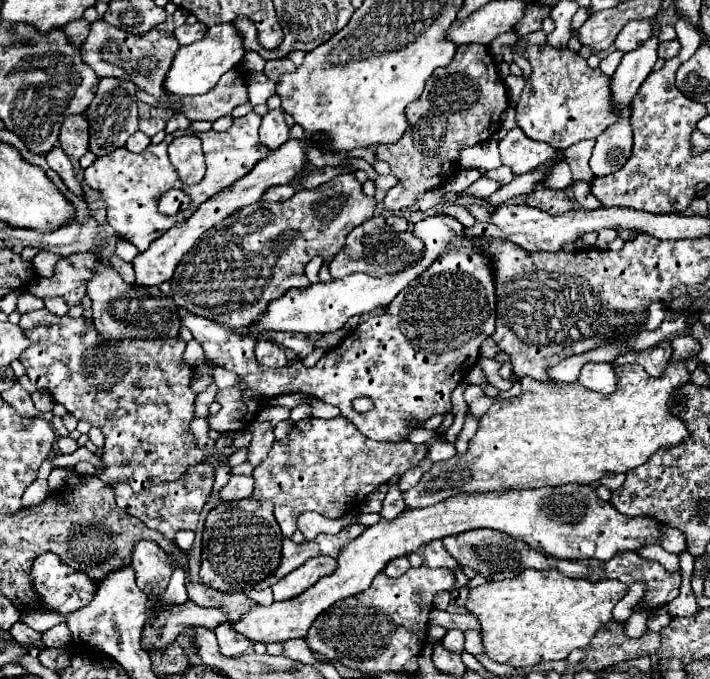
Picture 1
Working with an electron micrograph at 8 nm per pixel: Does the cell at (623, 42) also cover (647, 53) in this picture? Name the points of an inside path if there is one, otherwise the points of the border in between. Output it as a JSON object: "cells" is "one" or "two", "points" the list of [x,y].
{"cells":"two","points":[[623,53],[638,48],[651,37],[652,28],[648,19]]}

